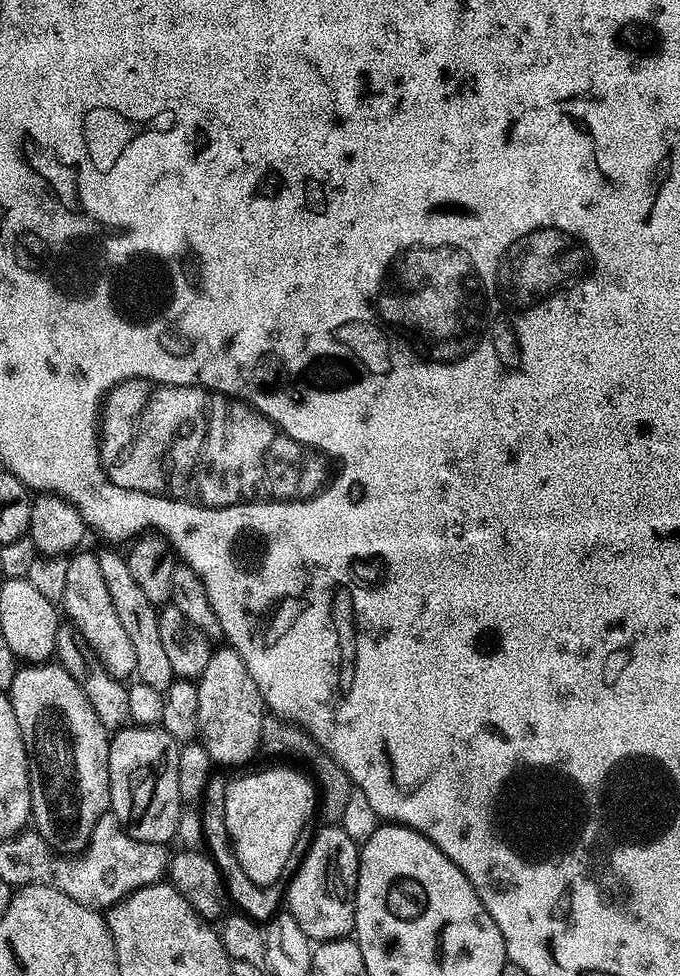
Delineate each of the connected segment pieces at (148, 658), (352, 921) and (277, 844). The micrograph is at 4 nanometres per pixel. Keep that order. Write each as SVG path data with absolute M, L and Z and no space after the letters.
M104 548L96 552L96 557L98 567L102 570L102 578L106 581L106 590L110 593L110 602L114 602L114 610L118 614L118 619L122 621L134 649L135 679L163 693L176 679L176 675L170 667L166 649L162 647L162 637L158 631L160 614L157 605L152 604L150 598L146 598L146 594L138 586L138 581L130 575L128 561L121 553L119 556L118 553Z
M339 826L321 827L321 832L307 845L304 860L291 873L292 881L286 884L286 910L302 926L302 934L306 934L313 942L325 940L342 940L353 935L356 926L356 883L358 882L358 866L360 850L357 841L350 838Z
M268 768L265 772L252 772L249 776L238 777L236 781L233 779L226 790L226 830L232 839L232 849L246 878L258 886L281 883L280 875L289 871L290 854L296 844L301 843L300 835L308 819L317 811L318 789L303 771L300 772L292 768Z

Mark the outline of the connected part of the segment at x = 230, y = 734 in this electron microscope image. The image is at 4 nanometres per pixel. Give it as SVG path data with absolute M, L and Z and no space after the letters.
M217 647L213 651L210 662L206 662L206 670L202 670L196 689L198 690L198 726L200 727L198 740L203 744L206 754L210 754L213 765L225 764L226 767L232 768L235 764L244 764L247 760L254 759L256 752L261 751L260 735L266 719L266 709L258 686L254 686L254 678L250 678L250 670L246 670L246 662L238 658L233 648Z

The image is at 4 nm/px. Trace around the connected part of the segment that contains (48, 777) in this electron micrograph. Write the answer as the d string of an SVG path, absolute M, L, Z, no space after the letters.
M58 662L17 667L14 686L10 686L7 694L8 701L14 706L14 718L18 718L18 730L28 755L31 823L55 852L67 857L77 855L87 848L94 826L98 826L98 818L109 811L112 803L108 769L109 729L98 722L98 714L94 714L94 706L90 706L86 694L82 694L82 686L78 686Z

